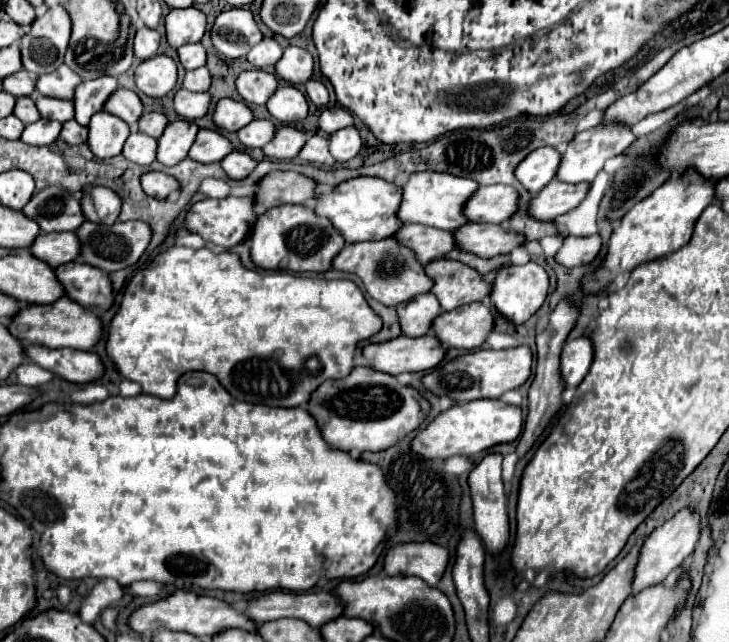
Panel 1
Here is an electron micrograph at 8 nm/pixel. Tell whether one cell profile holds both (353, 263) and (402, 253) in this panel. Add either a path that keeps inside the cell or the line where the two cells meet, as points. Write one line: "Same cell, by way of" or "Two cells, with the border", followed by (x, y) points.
Same cell, by way of (357, 251)

